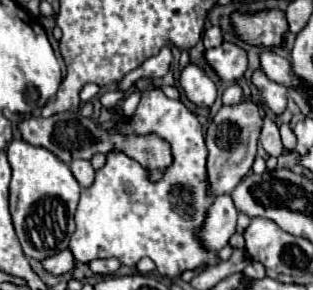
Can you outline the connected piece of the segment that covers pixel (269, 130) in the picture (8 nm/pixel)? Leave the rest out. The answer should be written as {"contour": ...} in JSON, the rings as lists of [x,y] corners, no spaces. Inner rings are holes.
{"contour":[[[265,117],[265,123],[263,123],[261,145],[273,157],[279,157],[283,153],[283,143],[281,143],[281,137],[279,137],[279,127],[269,117]]]}

